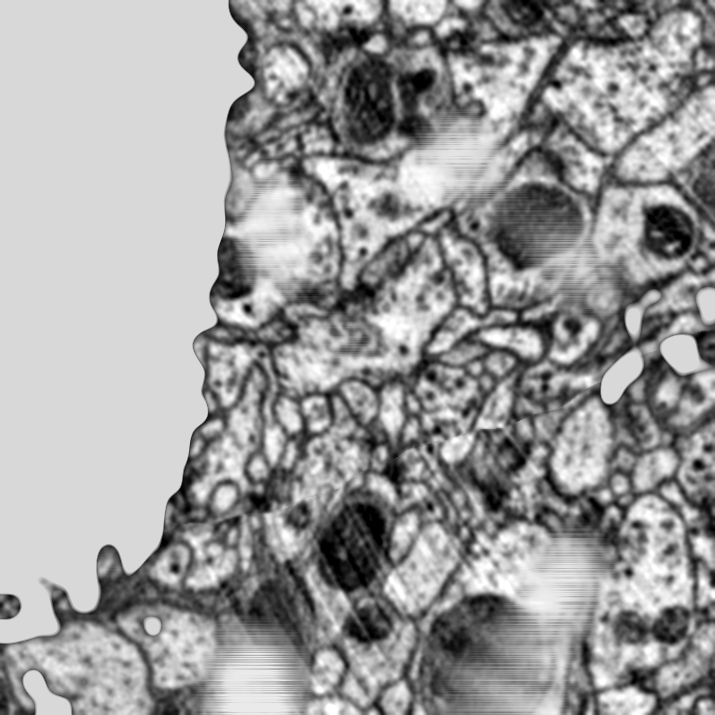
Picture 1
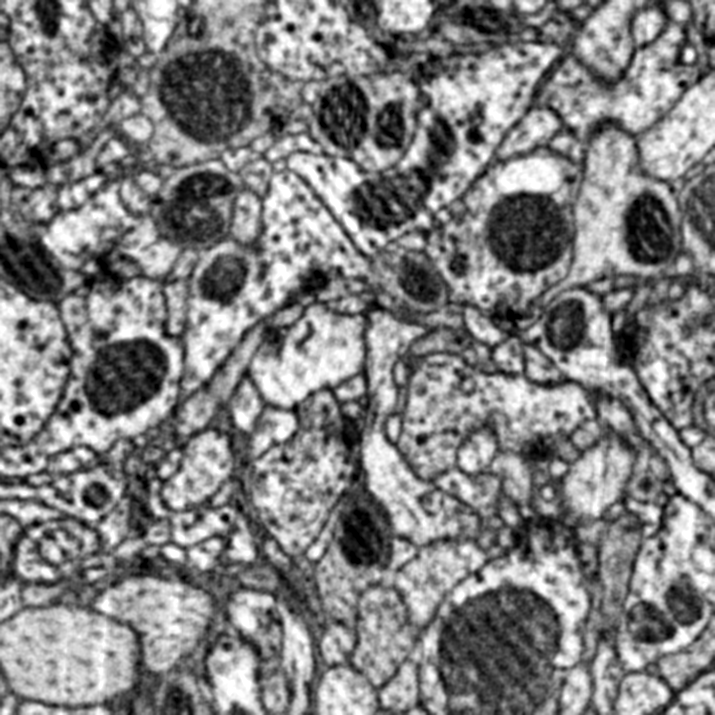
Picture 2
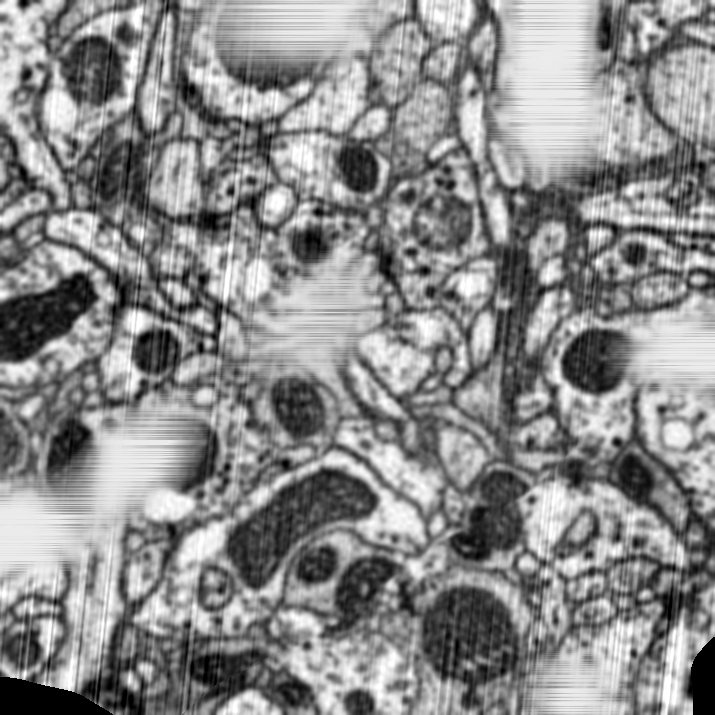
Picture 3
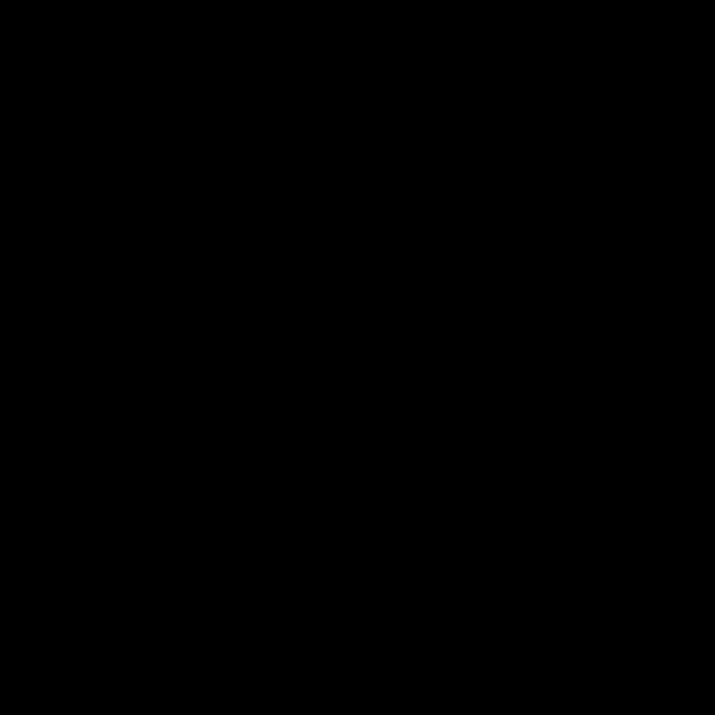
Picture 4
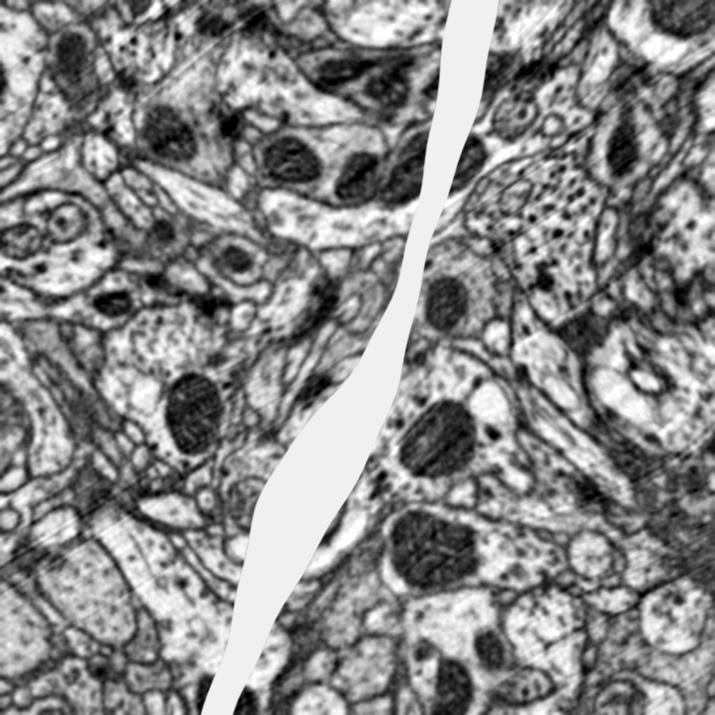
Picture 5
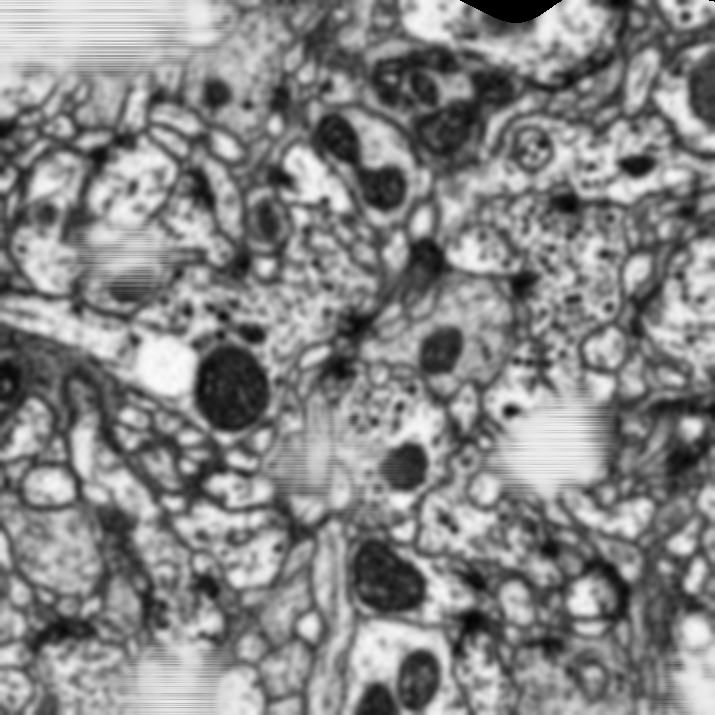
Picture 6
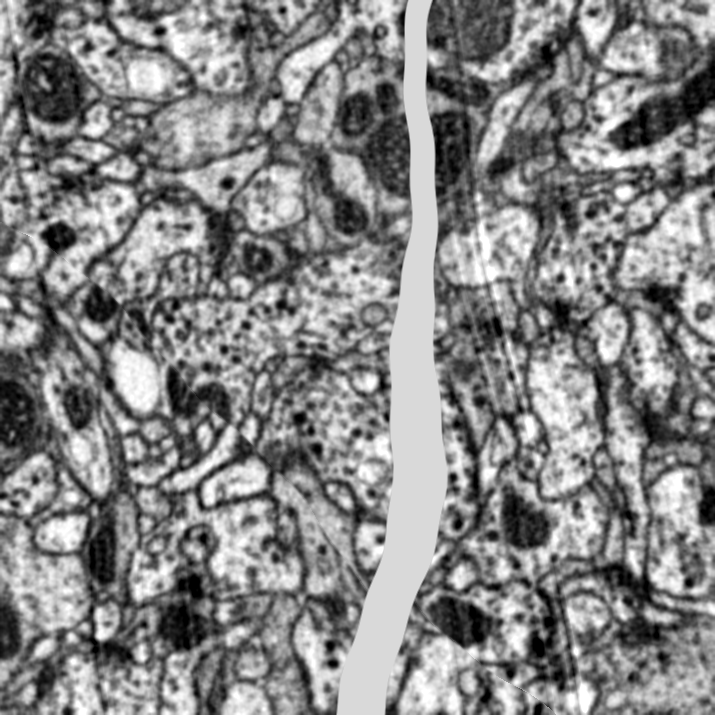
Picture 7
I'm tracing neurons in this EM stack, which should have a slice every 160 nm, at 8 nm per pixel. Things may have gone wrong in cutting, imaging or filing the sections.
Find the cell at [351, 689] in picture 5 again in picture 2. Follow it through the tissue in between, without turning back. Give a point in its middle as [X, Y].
[382, 634]

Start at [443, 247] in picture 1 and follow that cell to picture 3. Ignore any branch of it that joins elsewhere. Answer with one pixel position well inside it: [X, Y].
[231, 336]

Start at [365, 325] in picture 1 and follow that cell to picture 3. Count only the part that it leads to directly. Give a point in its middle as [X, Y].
[402, 353]

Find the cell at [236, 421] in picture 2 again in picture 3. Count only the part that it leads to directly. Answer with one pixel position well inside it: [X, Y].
[482, 334]

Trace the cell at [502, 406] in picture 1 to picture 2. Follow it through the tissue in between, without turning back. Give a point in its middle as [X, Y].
[472, 459]

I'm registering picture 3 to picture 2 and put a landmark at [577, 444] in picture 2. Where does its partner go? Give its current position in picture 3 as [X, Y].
[166, 241]

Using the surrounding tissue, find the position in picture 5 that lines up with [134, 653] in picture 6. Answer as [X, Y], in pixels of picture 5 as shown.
[162, 676]

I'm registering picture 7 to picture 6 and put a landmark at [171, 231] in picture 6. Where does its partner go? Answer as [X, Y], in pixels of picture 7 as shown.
[151, 263]

